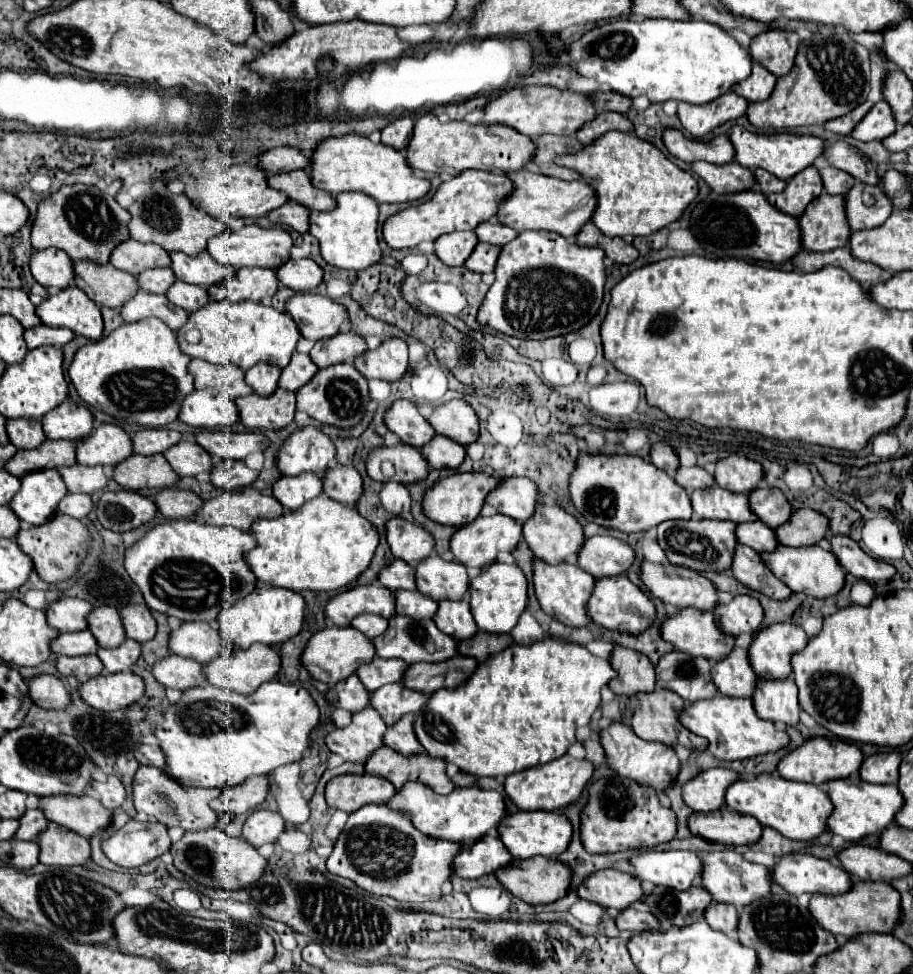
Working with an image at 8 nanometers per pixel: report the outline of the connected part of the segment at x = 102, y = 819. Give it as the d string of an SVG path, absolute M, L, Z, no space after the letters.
M50 795L40 797L38 805L48 821L64 825L82 837L92 837L110 825L112 813L100 805L94 797L74 797L74 795Z

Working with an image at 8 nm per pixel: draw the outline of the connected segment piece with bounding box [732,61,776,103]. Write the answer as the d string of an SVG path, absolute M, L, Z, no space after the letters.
M754 61L752 75L742 83L736 83L732 91L752 103L752 101L766 101L772 95L774 87L776 87L776 77L770 75L770 71L766 71L760 63Z

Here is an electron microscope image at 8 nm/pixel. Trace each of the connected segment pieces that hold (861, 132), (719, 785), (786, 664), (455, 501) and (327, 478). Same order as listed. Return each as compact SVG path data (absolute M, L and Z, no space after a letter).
M882 99L856 125L856 129L852 131L852 137L860 139L860 141L874 141L874 139L882 141L882 139L890 137L894 131L896 131L894 113L892 113L890 105Z
M714 767L698 773L682 785L682 799L692 811L714 811L724 805L724 791L730 783L738 779L738 773L732 769Z
M772 623L756 633L748 649L748 661L758 677L786 679L792 675L792 653L800 651L808 639L796 623Z
M454 473L454 475L442 477L434 483L434 487L424 491L424 499L422 499L424 515L440 525L462 527L464 523L470 523L480 515L484 499L496 487L496 483L498 483L496 477L490 477L484 473Z
M330 463L330 469L322 475L324 493L340 503L356 503L362 493L362 477L354 467Z

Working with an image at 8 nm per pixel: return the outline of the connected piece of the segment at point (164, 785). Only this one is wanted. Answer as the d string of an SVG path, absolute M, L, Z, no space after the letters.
M140 765L132 781L132 799L136 811L148 815L150 819L164 823L166 827L182 827L184 831L198 831L214 827L218 821L218 813L210 809L210 801L220 795L220 789L200 789L200 787L184 787L168 777L162 769Z

